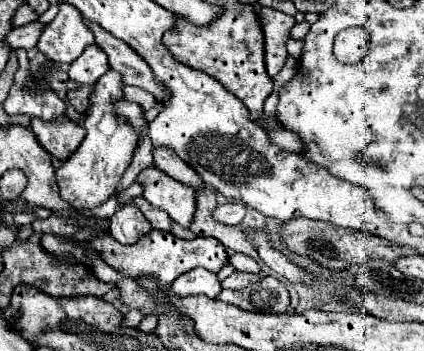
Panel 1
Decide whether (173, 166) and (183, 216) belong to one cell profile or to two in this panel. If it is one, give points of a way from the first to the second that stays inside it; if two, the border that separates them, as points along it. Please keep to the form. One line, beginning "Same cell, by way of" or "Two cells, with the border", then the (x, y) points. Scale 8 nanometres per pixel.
Two cells, with the border (154, 164), (161, 171), (169, 175), (169, 177), (173, 177), (173, 179), (185, 185), (190, 185), (196, 190)

